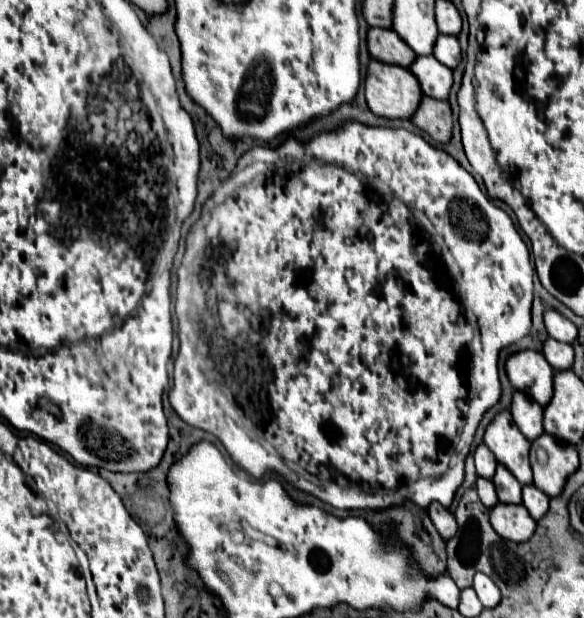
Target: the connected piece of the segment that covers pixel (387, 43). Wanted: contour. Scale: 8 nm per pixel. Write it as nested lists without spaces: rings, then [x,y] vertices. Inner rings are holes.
[[[368,29],[368,51],[376,61],[410,67],[416,55],[392,29]]]

